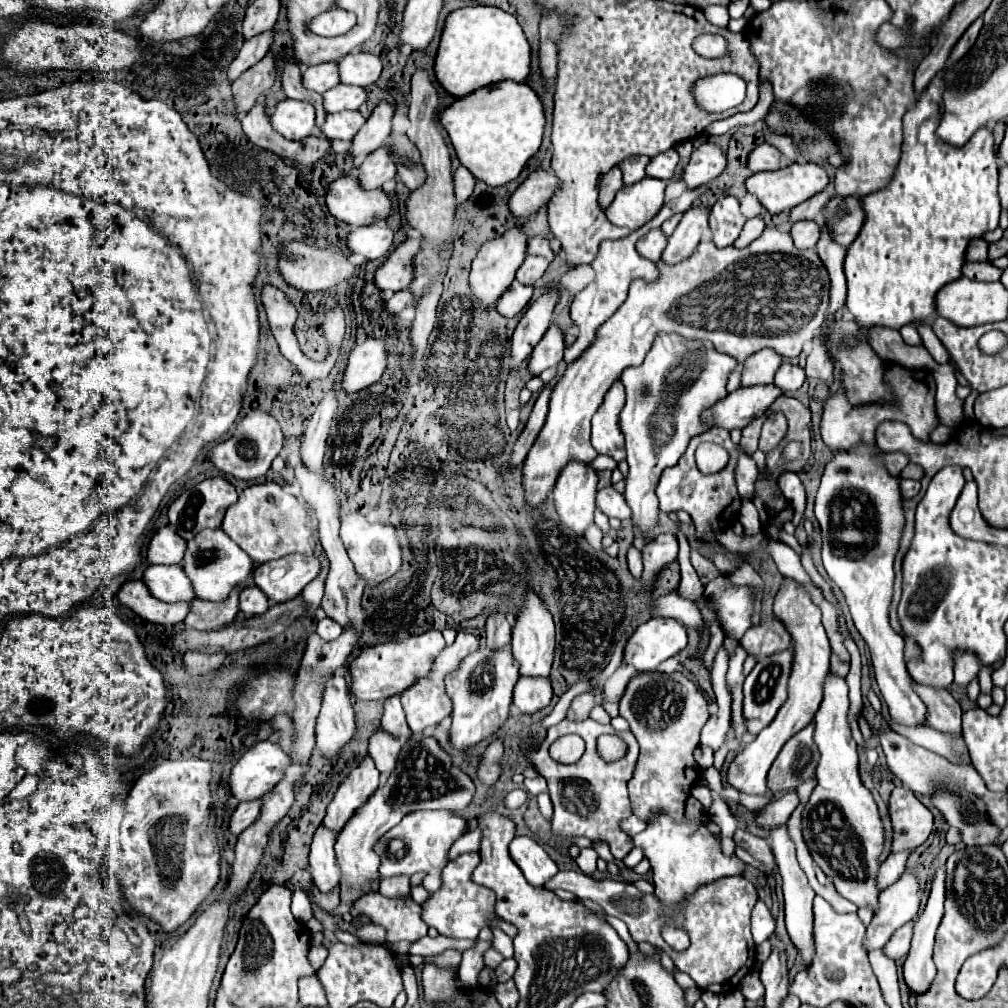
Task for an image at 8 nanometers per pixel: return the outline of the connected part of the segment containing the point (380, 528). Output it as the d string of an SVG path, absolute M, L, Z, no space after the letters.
M350 514L342 518L340 538L348 550L350 560L354 562L354 568L362 580L366 580L366 586L378 586L384 580L392 578L400 566L402 566L402 550L396 536L396 528L382 522L368 522L360 514Z

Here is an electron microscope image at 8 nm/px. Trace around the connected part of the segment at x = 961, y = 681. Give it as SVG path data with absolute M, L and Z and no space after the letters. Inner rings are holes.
M958 650L954 654L954 684L966 688L972 680L978 678L984 664L970 650Z

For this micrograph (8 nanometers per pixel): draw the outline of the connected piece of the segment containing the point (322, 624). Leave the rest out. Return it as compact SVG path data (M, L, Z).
M322 618L322 620L318 620L318 630L316 632L318 632L318 636L322 640L332 642L332 640L336 640L342 634L342 628L340 628L338 622L334 622L330 618Z

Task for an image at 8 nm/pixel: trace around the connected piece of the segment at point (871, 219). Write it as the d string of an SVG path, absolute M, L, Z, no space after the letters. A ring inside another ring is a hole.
M936 76L928 86L926 96L922 94L916 106L904 114L902 160L898 164L896 176L888 188L862 198L866 222L858 238L850 244L844 260L844 272L848 280L846 308L854 314L860 330L872 330L878 326L900 330L906 324L918 326L922 322L930 322L930 316L936 314L936 294L940 288L962 276L970 242L998 228L998 160L992 132L982 128L962 148L942 142L934 134L942 116L942 88L942 76Z

